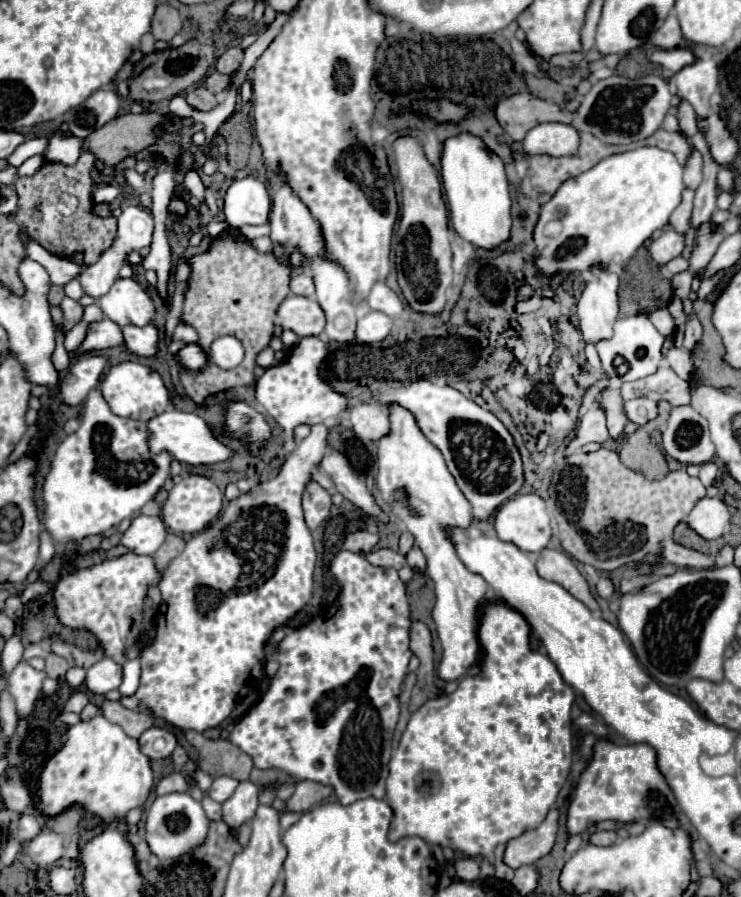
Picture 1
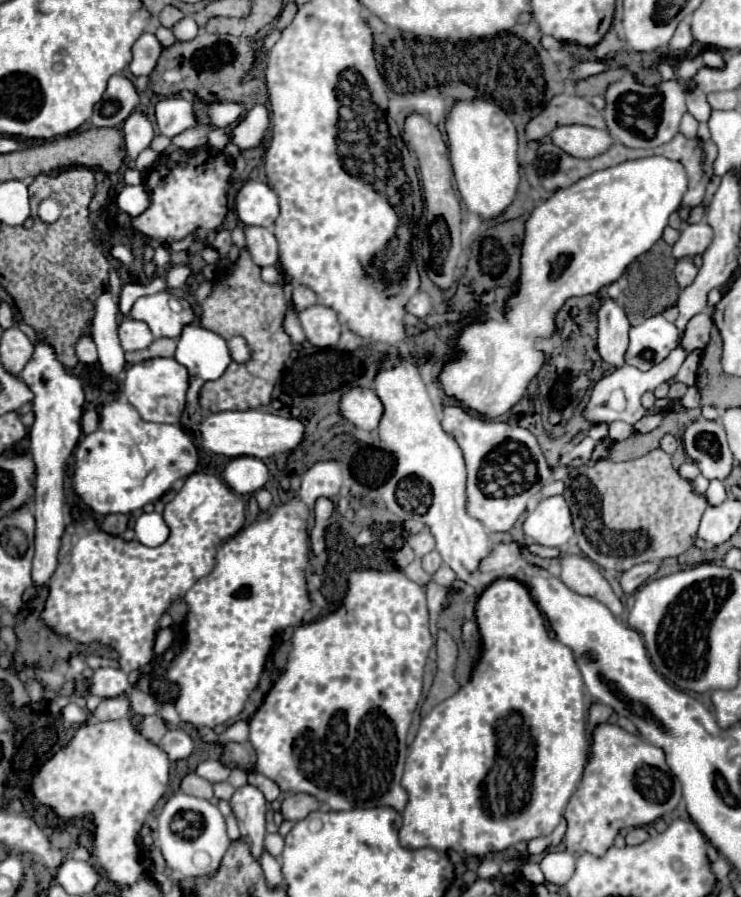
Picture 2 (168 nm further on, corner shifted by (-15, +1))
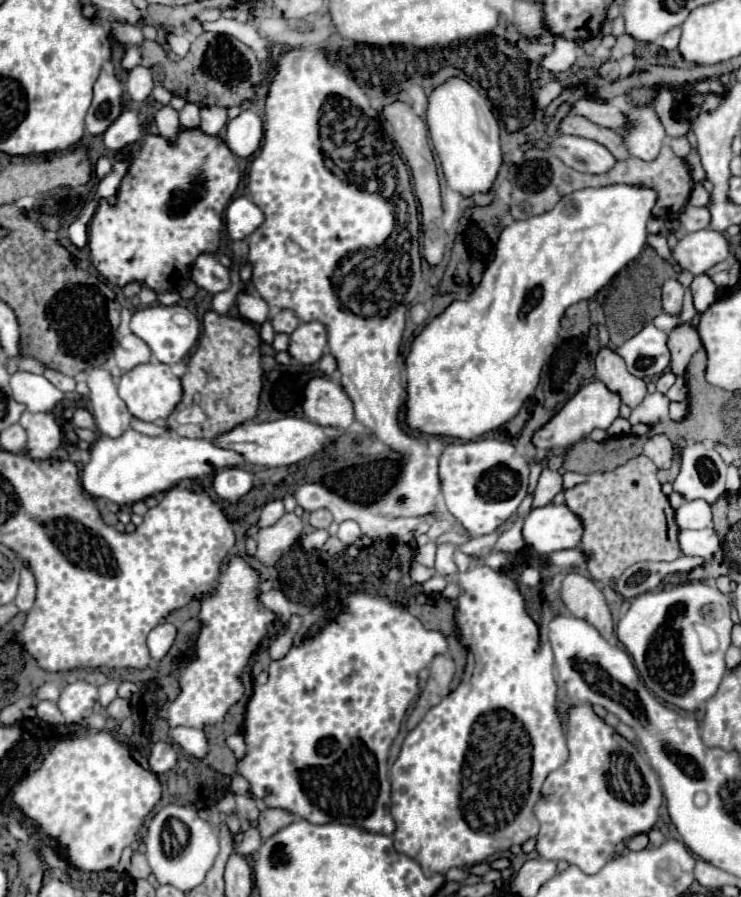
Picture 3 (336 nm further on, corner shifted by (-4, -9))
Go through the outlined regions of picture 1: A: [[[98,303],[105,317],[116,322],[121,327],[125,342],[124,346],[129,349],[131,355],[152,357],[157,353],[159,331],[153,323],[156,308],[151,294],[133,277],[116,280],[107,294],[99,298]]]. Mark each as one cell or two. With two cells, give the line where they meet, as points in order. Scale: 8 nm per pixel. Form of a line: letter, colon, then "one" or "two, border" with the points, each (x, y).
A: two, border (152, 323), (142, 326), (129, 323), (121, 327)

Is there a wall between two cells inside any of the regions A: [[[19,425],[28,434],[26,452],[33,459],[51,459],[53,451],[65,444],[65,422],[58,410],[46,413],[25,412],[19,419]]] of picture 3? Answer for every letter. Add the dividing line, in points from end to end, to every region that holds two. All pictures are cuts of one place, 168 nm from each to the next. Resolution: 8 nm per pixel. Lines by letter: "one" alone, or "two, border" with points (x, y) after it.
A: one

